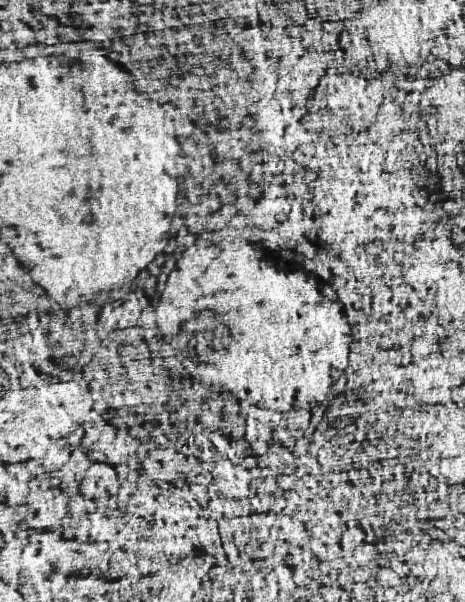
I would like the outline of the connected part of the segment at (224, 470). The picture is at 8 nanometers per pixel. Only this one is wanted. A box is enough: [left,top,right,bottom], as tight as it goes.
[211,460,257,500]

